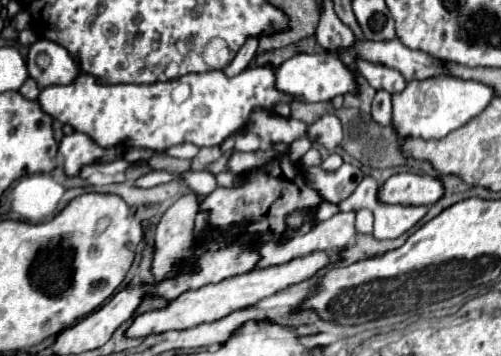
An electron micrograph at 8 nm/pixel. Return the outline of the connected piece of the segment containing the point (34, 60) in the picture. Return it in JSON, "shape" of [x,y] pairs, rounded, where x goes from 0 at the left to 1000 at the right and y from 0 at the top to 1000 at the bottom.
{"shape":[[[78,110],[58,132],[54,199],[58,216],[74,228],[78,250],[90,250],[142,233],[158,211],[158,183],[114,121]]]}

